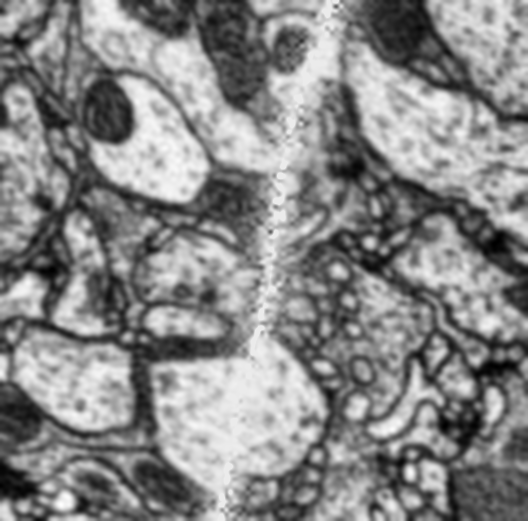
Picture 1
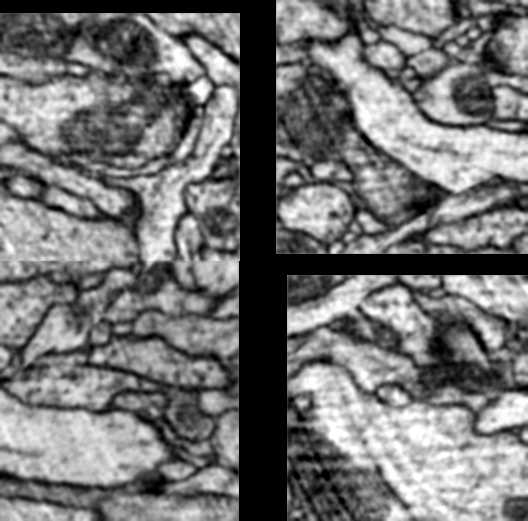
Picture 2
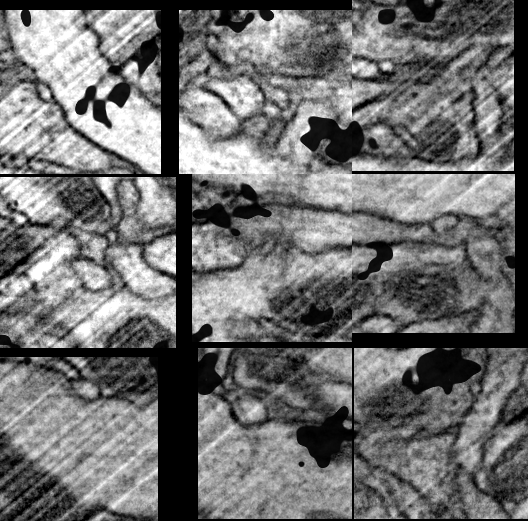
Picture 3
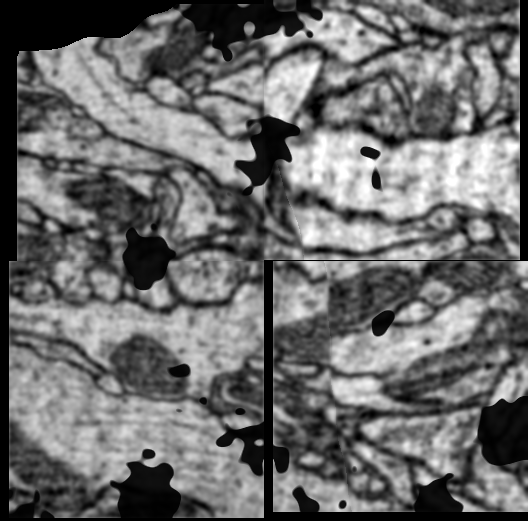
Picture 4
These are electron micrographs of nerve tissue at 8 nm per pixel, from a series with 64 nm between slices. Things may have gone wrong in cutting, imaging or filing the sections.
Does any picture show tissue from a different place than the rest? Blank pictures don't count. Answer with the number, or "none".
1

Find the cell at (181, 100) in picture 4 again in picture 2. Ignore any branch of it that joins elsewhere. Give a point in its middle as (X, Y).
(388, 57)

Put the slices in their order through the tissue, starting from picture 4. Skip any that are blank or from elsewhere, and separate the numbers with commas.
4, 3, 2

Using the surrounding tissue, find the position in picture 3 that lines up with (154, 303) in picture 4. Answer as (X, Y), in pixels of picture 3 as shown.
(146, 285)

